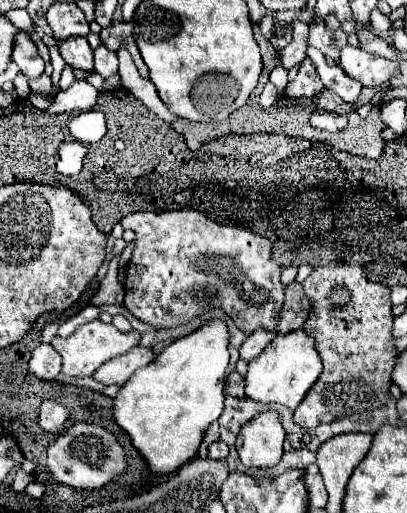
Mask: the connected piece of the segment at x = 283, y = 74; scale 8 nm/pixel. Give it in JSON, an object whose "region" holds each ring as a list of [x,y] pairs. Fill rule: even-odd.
{"region":[[[275,67],[273,71],[271,71],[271,83],[277,87],[277,89],[285,89],[287,87],[287,69],[283,69],[283,67]]]}

